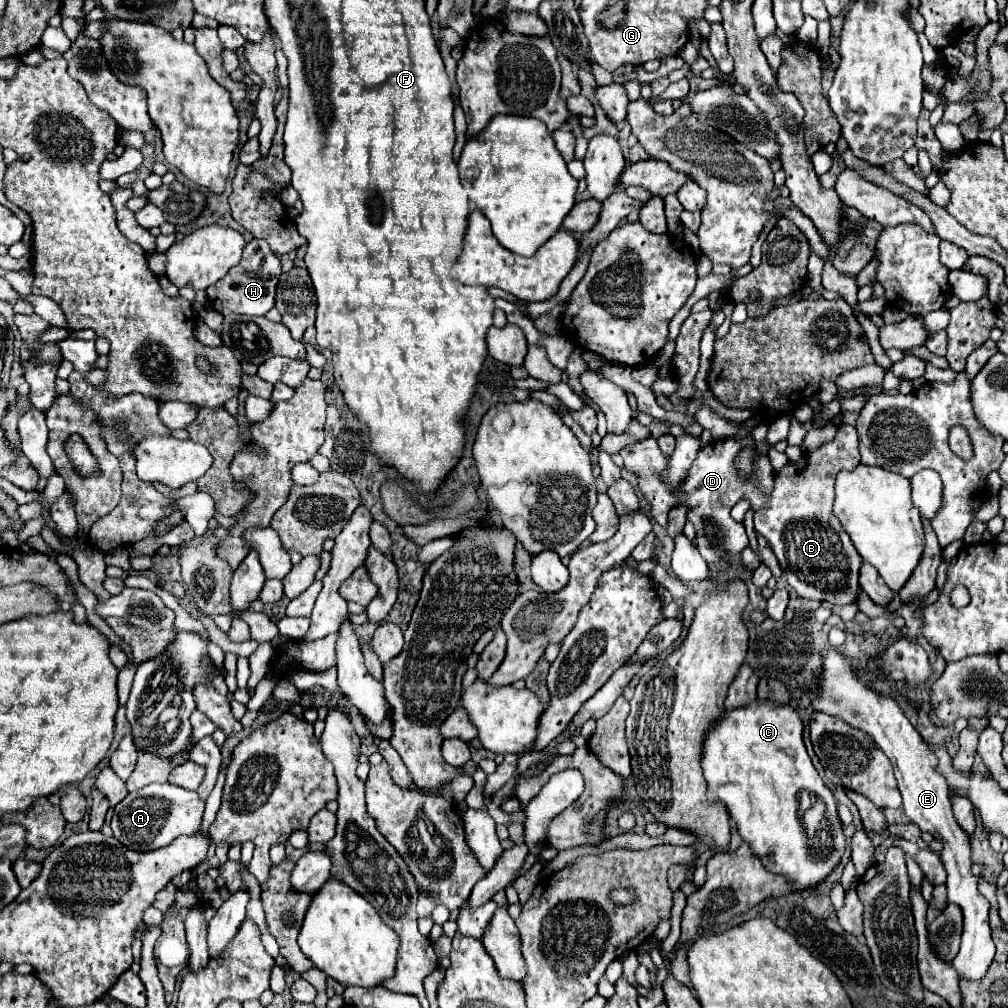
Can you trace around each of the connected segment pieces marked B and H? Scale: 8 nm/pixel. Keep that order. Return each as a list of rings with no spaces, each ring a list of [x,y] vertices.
[[[838,425],[836,439],[812,453],[804,453],[798,463],[788,463],[774,479],[774,491],[766,509],[754,513],[756,531],[768,539],[778,557],[790,587],[808,599],[832,603],[852,603],[860,591],[858,569],[862,557],[850,537],[834,519],[834,479],[840,469],[854,469],[860,463],[858,433],[852,425]]]
[[[252,239],[244,247],[240,263],[232,267],[226,273],[226,277],[222,277],[214,287],[208,287],[208,301],[212,309],[216,309],[220,315],[228,315],[228,313],[266,315],[274,307],[280,273],[282,273],[282,263],[278,255],[270,251],[266,239]]]

